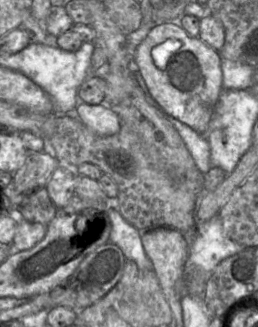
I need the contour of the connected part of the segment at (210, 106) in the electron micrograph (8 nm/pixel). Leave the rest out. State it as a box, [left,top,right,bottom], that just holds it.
[133,22,223,136]

